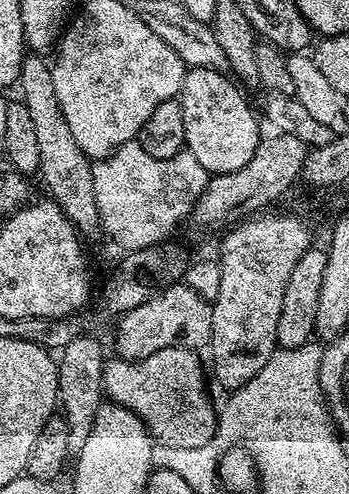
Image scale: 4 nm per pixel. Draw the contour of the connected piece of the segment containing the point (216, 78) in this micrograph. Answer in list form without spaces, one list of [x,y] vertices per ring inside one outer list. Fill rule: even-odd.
[[[207,67],[189,68],[182,82],[180,102],[184,109],[185,150],[190,151],[211,176],[241,169],[252,158],[252,153],[256,153],[260,119],[241,90],[229,74]]]

